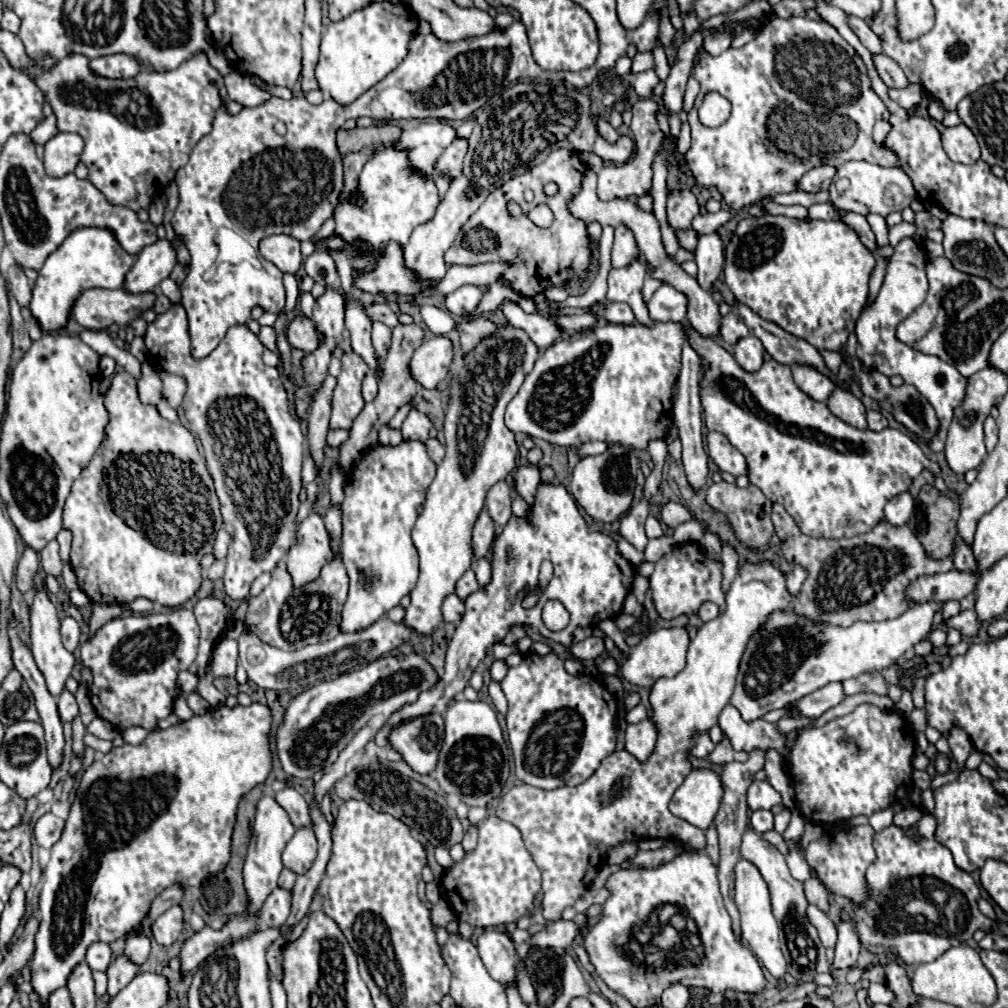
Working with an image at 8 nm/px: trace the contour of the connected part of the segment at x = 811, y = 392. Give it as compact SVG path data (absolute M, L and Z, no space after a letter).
M792 365L792 375L798 389L802 389L814 401L826 401L836 387L828 377L820 375L820 371L816 371L814 367Z

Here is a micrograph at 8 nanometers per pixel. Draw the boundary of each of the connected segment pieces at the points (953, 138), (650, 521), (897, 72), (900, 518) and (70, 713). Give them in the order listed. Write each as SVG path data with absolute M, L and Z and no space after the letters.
M964 125L942 129L942 145L952 161L974 163L980 159L980 147L974 133Z
M652 515L646 519L646 535L648 535L650 539L664 535L664 531L662 531L662 527L660 527L660 521L658 521L656 517L652 517Z
M878 53L878 55L872 55L872 61L874 61L874 67L878 71L878 77L888 85L888 87L906 87L908 85L908 79L904 79L904 71L900 69L900 65L890 59L888 55L884 53Z
M904 491L896 497L892 497L886 507L884 507L884 515L886 515L886 521L892 523L892 525L904 525L908 523L910 515L914 511L914 497L910 495L910 491Z
M64 689L60 693L60 697L58 697L58 713L60 713L62 721L72 721L78 715L76 699L74 699L74 695L68 689Z

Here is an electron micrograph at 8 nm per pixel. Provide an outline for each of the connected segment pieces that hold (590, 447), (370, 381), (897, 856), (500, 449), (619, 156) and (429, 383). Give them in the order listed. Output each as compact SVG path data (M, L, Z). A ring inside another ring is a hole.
M594 441L594 443L584 443L578 453L580 455L600 455L606 451L606 443L604 441Z
M372 371L366 373L364 381L362 381L362 397L366 401L372 401L376 397L376 391L378 391L378 381L376 381L376 375Z
M924 813L916 827L922 843L914 841L916 835L904 835L904 829L896 825L874 835L878 859L866 873L870 899L852 915L862 945L876 953L890 951L912 965L934 961L950 947L972 939L974 931L982 929L988 933L996 925L996 919L988 919L978 909L980 889L974 879L954 865L952 853L944 845L932 839L936 829L932 815ZM912 907L918 909L910 911Z
M502 325L500 335L484 339L476 351L464 357L464 367L450 383L444 435L446 457L426 491L426 501L412 529L412 541L420 555L420 579L410 593L410 605L402 623L418 635L432 635L442 623L442 601L454 593L456 581L472 567L472 527L482 511L488 489L506 479L516 467L518 445L514 433L504 427L504 407L516 395L528 371L538 359L538 347L512 325Z
M602 137L596 139L592 153L596 153L598 157L602 157L604 161L616 161L616 163L624 163L634 155L634 143L630 137L622 137L618 143L610 145L606 143Z
M432 337L424 341L412 357L412 375L426 389L434 389L446 379L452 363L452 341L448 337Z

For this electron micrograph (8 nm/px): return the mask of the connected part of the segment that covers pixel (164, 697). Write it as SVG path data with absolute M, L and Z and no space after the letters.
M186 609L150 615L120 615L100 627L80 645L82 665L92 673L88 693L96 713L118 731L132 725L140 725L148 731L154 729L158 719L172 713L178 673L194 663L198 635L196 617Z

